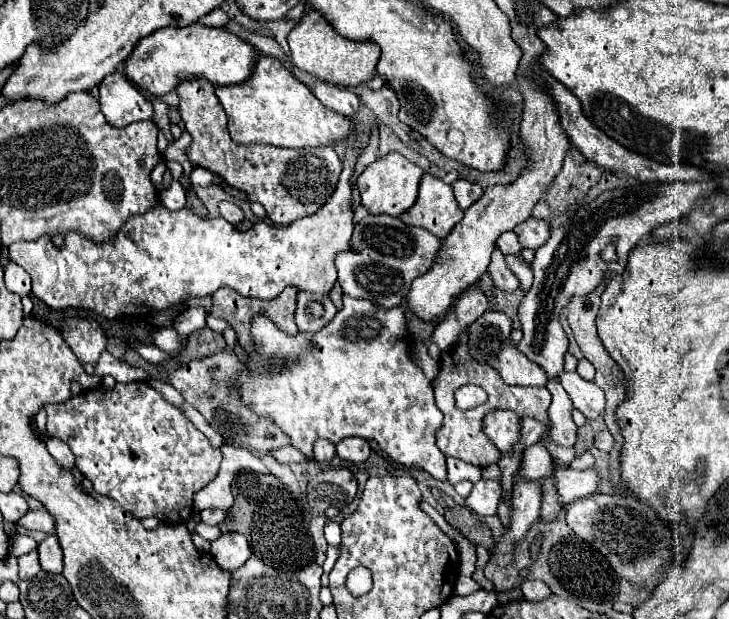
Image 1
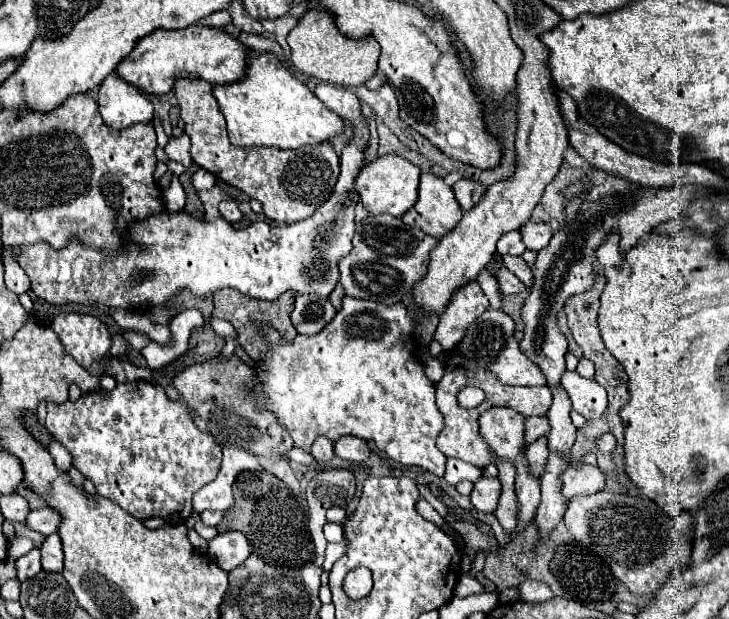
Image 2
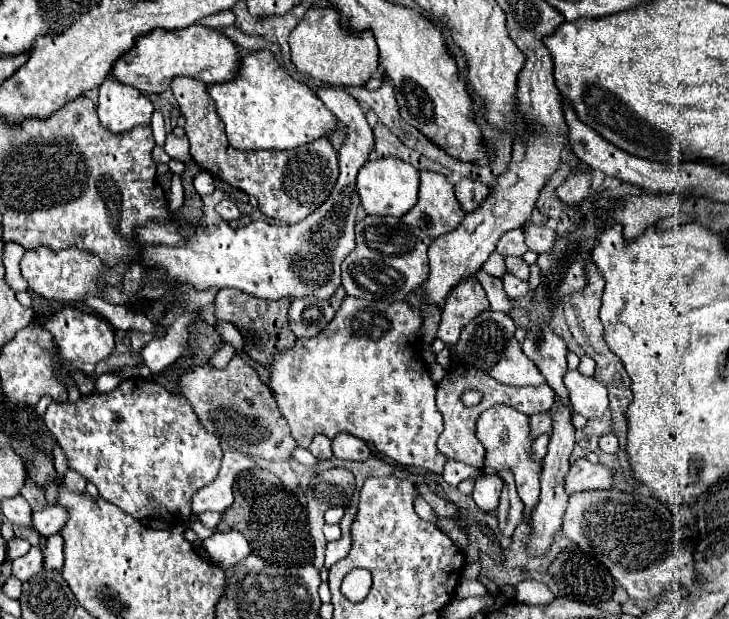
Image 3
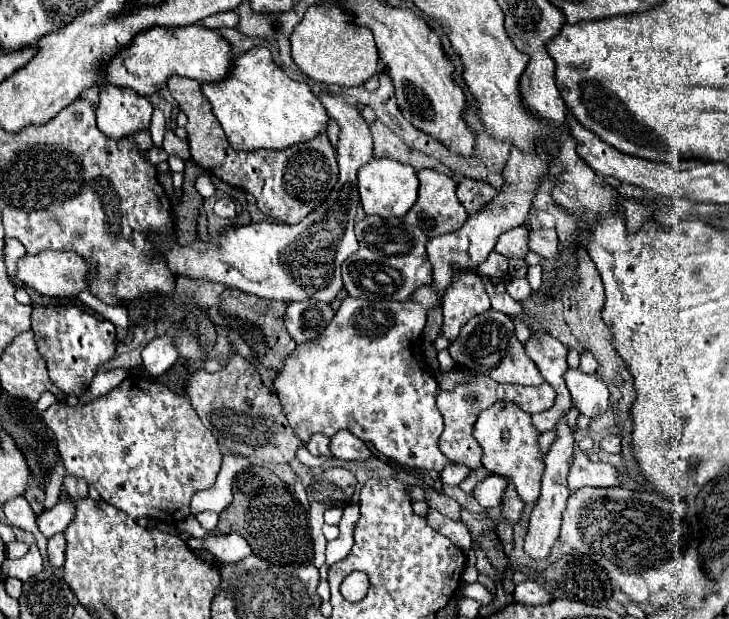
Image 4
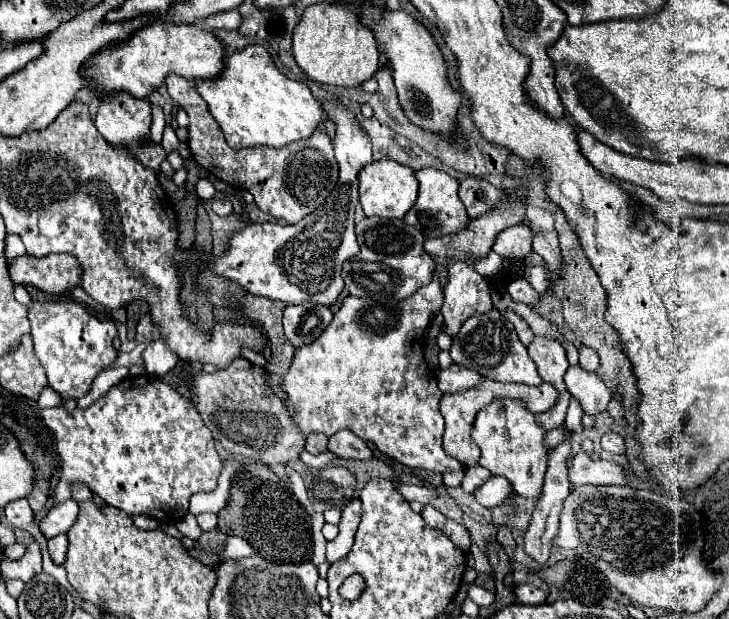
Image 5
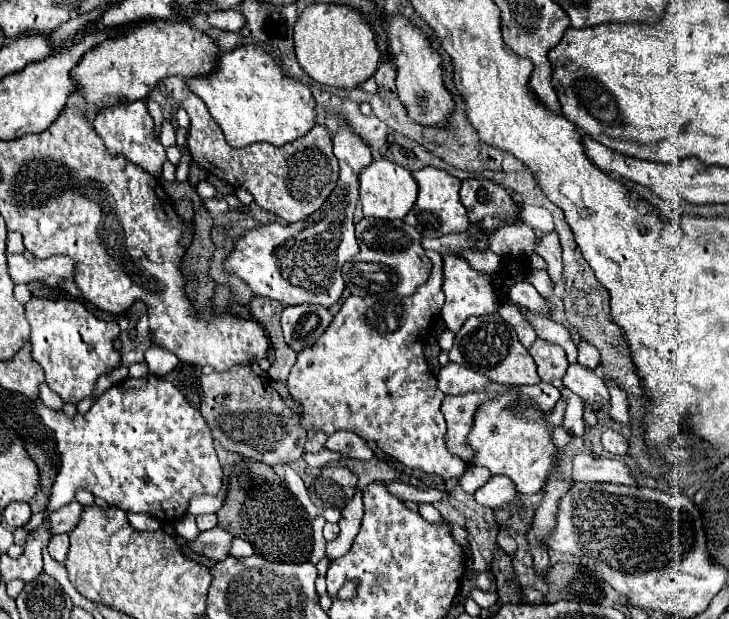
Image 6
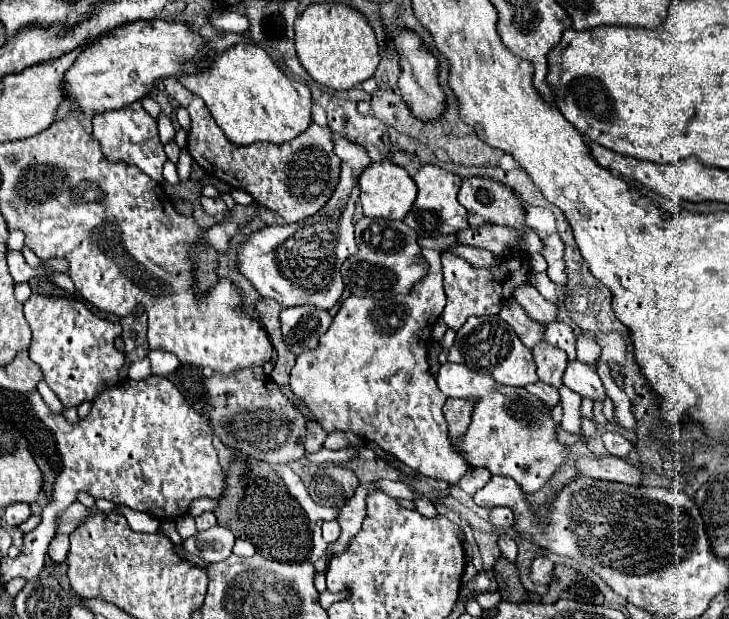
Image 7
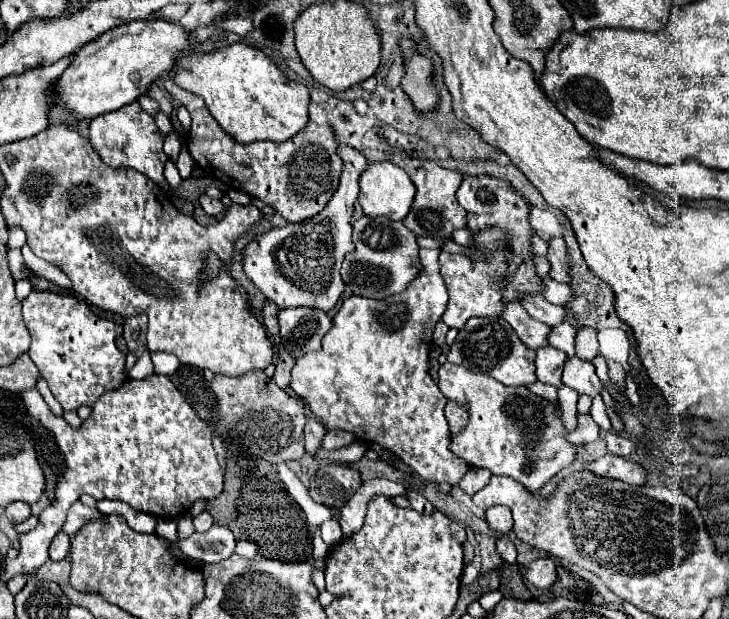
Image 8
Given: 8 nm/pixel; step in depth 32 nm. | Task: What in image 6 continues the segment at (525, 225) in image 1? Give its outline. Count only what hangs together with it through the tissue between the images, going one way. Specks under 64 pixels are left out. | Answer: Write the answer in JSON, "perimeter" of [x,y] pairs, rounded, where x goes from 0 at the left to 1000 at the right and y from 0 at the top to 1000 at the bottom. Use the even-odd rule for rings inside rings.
{"perimeter":[[[752,375],[735,388],[735,407],[749,420],[752,443],[757,456],[771,452],[771,401],[763,375]]]}

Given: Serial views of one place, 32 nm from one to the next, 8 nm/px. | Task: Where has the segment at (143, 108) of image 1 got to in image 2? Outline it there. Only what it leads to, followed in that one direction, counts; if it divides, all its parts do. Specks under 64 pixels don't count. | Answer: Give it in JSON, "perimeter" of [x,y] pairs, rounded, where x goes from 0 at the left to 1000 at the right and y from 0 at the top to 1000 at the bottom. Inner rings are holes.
{"perimeter":[[[162,120],[145,123],[137,136],[134,158],[143,200],[167,210],[189,197],[206,197],[211,187],[209,165],[181,136],[170,132]]]}

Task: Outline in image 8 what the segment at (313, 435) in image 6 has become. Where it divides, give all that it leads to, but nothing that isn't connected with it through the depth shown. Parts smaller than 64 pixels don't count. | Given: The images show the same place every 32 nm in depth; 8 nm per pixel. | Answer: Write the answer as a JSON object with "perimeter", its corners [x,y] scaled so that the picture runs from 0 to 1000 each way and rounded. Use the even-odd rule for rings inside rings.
{"perimeter":[[[422,675],[420,691],[417,691],[417,701],[420,701],[420,727],[428,730],[428,733],[436,730],[436,727],[439,727],[439,717],[442,717],[442,708],[444,708],[444,701],[447,701],[444,688],[442,688],[436,679]]]}

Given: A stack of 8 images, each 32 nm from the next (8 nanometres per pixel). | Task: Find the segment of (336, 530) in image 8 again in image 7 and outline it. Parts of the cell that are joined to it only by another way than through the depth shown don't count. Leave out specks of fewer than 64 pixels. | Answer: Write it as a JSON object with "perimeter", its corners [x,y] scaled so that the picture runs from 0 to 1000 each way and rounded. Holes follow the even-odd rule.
{"perimeter":[[[458,840],[458,843],[444,843],[444,850],[442,850],[442,866],[444,866],[444,872],[453,879],[453,876],[461,876],[464,872],[464,866],[466,866],[466,850],[464,850],[464,843]]]}

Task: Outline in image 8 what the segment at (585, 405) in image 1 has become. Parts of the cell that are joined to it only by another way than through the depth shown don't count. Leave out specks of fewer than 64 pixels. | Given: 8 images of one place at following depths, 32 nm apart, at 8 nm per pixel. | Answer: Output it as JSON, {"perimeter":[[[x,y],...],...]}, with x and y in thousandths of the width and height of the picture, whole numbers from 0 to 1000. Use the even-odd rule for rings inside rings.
{"perimeter":[[[782,578],[776,582],[776,595],[771,604],[771,617],[790,630],[793,637],[804,637],[809,643],[826,637],[826,617],[818,607],[815,588],[807,588],[796,578]]]}

